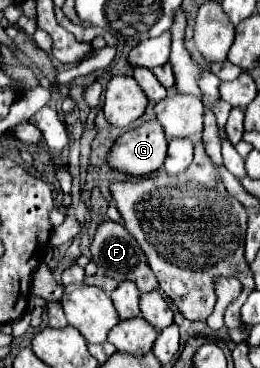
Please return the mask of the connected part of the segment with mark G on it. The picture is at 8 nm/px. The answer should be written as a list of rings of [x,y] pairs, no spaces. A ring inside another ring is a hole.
[[[146,120],[140,126],[124,132],[112,146],[108,160],[114,168],[128,174],[150,174],[164,164],[168,150],[166,134],[156,120]]]

